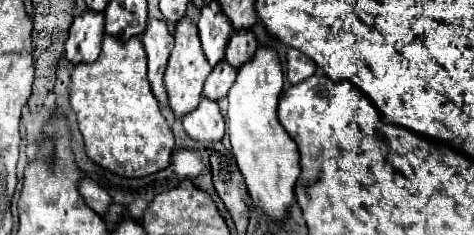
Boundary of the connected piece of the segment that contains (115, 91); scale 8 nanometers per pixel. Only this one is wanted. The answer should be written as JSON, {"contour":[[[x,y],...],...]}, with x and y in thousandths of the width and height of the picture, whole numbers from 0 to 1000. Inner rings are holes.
{"contour":[[[219,153],[207,255],[198,272],[156,281],[148,451],[165,502],[181,655],[224,723],[266,757],[300,757],[359,698],[367,579],[316,383],[308,221],[291,153],[266,187],[249,187],[241,162]]]}

